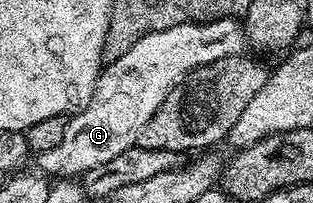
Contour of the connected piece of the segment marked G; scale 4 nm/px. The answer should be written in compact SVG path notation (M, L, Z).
M217 18L211 22L185 22L167 30L157 30L136 40L136 44L132 44L132 48L128 48L128 52L124 52L120 60L103 65L102 73L96 80L96 88L92 92L92 100L88 100L86 107L67 121L64 137L60 139L60 144L56 144L56 148L48 148L48 152L36 155L39 166L37 169L50 180L74 180L107 160L113 160L120 156L120 152L139 145L148 120L152 120L160 104L164 104L166 97L173 94L196 68L233 54L246 54L247 50L246 31L243 23L236 18Z

